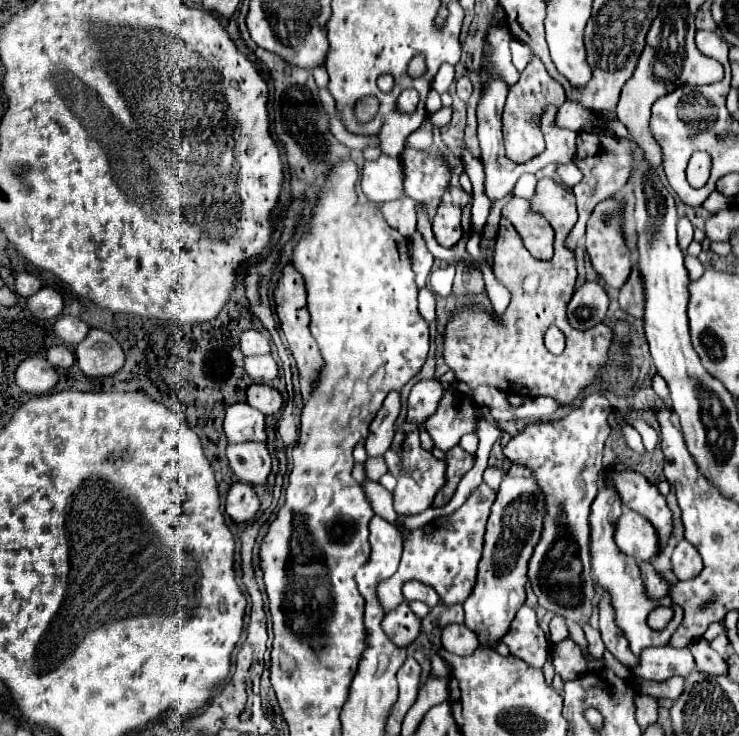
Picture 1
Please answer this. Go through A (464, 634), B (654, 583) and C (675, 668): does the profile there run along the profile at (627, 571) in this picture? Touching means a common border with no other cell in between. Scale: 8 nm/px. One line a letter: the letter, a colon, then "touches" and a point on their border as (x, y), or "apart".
A: apart
B: touches (645, 585)
C: touches (652, 646)

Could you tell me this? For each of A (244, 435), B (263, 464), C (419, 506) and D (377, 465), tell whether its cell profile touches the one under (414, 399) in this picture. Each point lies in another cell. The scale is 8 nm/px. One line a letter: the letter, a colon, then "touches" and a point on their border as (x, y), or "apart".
A: apart
B: apart
C: touches (411, 422)
D: apart

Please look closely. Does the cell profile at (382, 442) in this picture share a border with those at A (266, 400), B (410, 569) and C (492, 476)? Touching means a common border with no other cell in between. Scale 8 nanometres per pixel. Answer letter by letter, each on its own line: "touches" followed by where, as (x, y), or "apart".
A: apart
B: apart
C: apart

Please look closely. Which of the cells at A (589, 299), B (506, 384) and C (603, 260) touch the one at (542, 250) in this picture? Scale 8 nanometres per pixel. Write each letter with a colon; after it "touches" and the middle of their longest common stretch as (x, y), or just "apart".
A: apart
B: touches (522, 238)
C: apart

